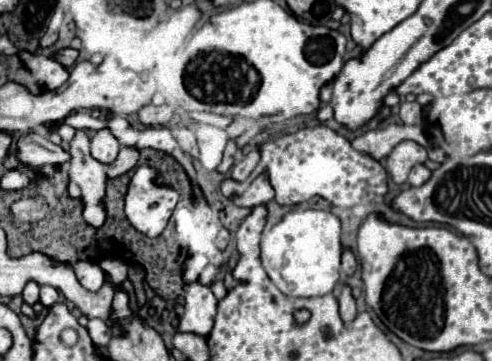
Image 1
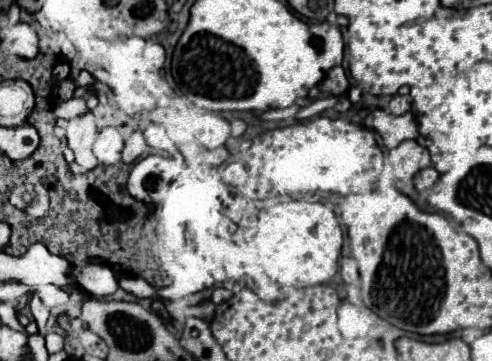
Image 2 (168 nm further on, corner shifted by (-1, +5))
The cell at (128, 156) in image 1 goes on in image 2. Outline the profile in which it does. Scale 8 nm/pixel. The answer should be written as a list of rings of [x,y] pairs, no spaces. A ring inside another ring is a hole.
[[[132,134],[128,140],[126,140],[126,146],[124,146],[124,152],[122,152],[122,160],[126,164],[130,162],[136,162],[146,150],[146,144],[144,144],[144,138],[140,134]]]

